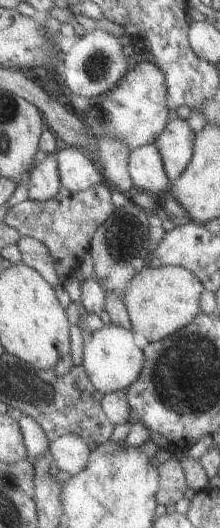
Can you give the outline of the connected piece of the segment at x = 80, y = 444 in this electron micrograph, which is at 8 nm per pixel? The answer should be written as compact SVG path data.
M64 434L49 441L47 450L53 464L69 474L78 473L86 464L91 449L81 437Z

